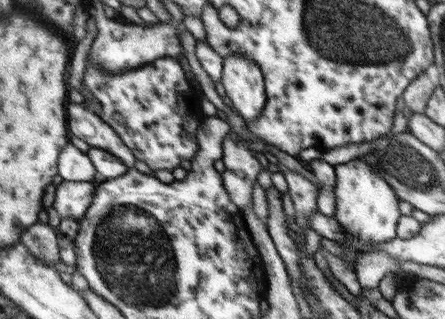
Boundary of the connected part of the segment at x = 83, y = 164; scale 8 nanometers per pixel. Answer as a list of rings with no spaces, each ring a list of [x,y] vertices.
[[[67,144],[67,152],[59,156],[59,176],[68,181],[83,182],[92,181],[99,175],[87,153]]]

